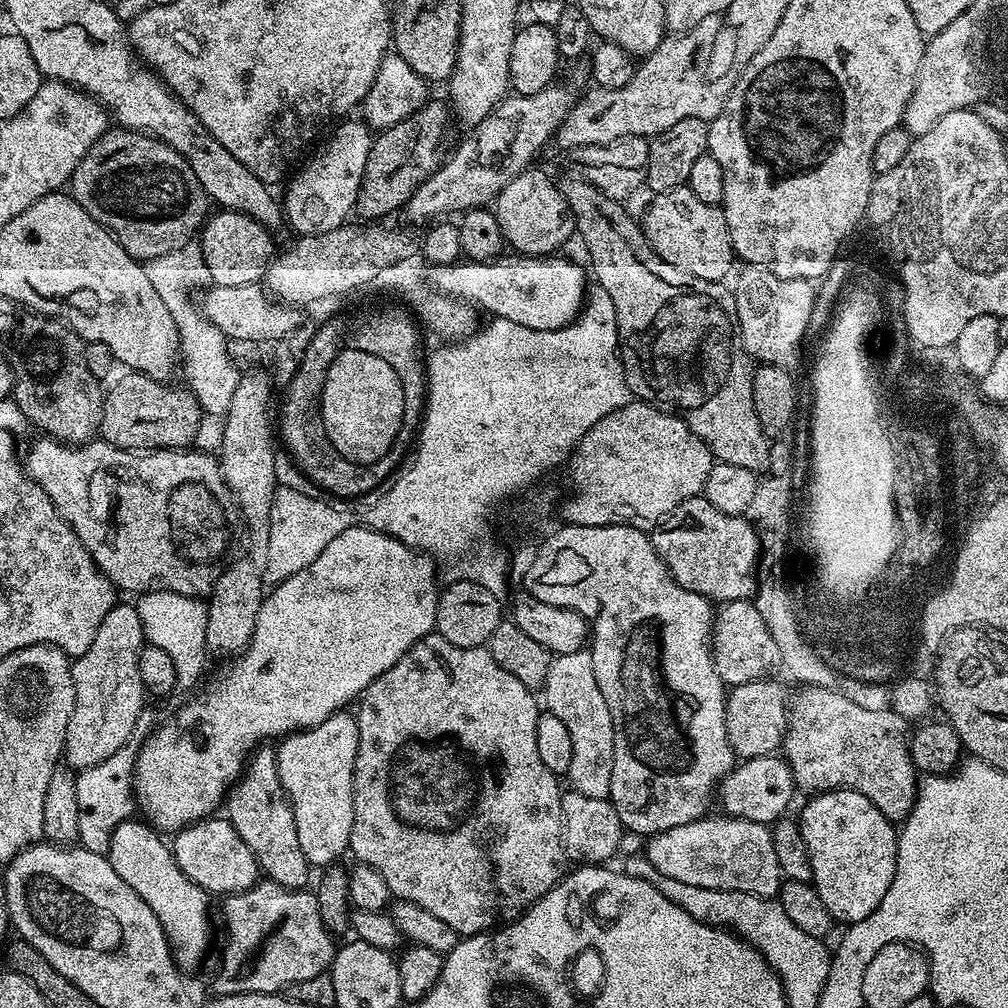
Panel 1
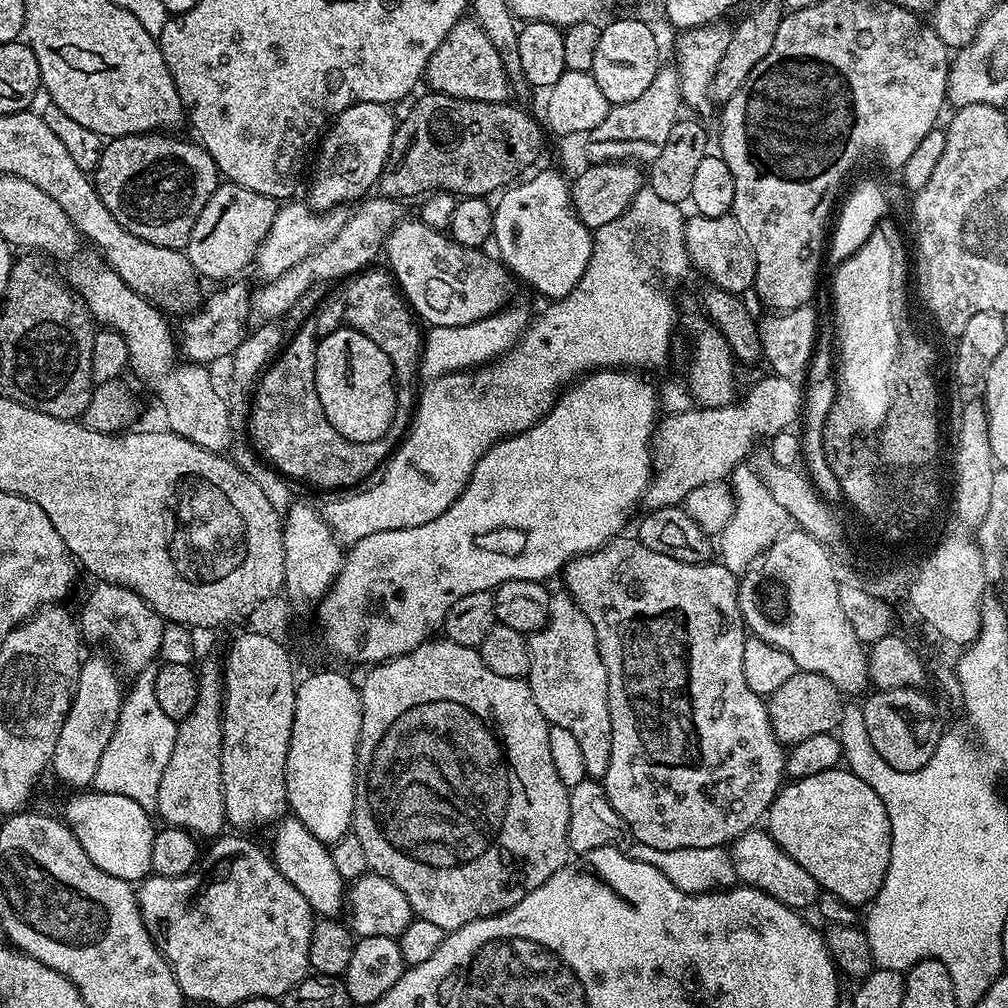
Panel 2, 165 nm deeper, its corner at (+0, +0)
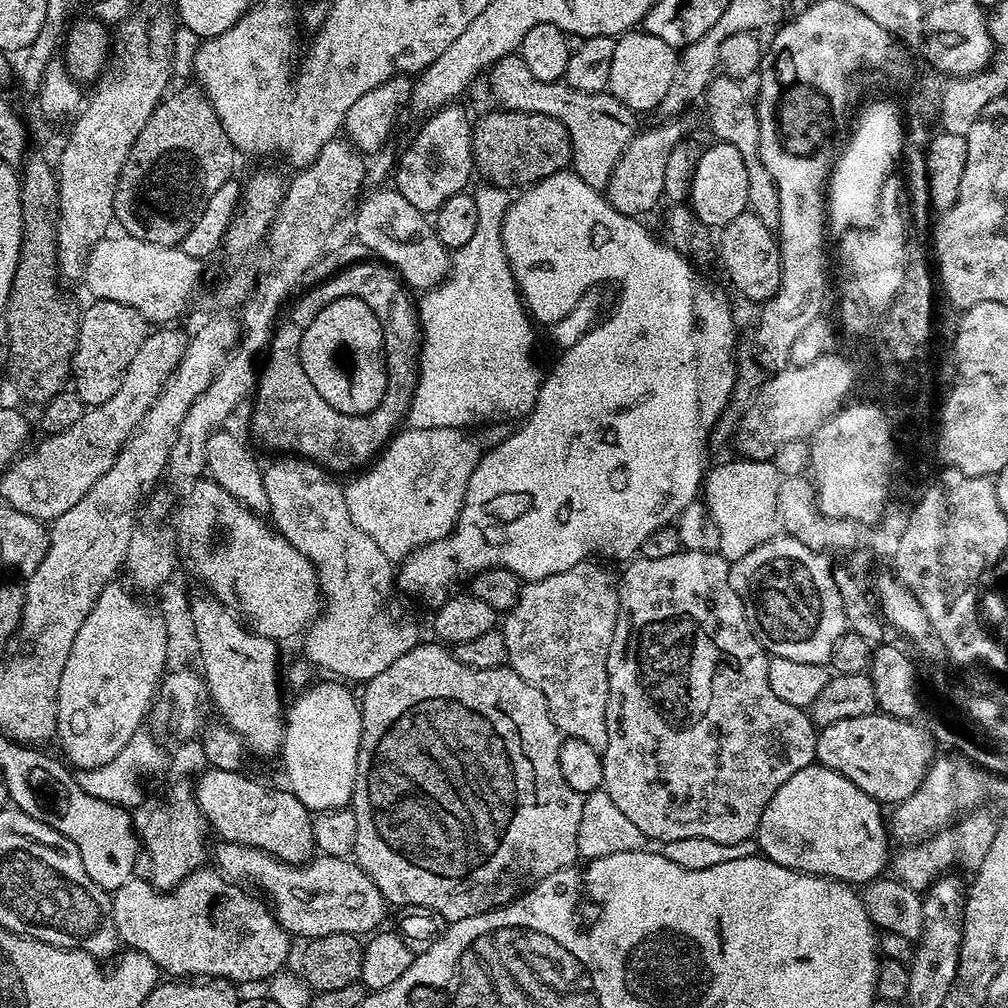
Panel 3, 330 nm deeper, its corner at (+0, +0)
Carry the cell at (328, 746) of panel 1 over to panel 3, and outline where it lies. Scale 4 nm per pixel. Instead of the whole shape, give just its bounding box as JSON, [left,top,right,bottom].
[284,679,362,814]

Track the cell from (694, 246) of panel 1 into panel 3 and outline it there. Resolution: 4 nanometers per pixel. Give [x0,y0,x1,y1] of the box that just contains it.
[718,211,782,306]

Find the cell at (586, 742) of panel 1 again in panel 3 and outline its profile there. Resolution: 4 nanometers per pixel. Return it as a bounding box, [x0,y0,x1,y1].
[502,562,620,753]

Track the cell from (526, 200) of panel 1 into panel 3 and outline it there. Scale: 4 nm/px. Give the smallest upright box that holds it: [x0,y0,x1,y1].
[606,118,689,218]

